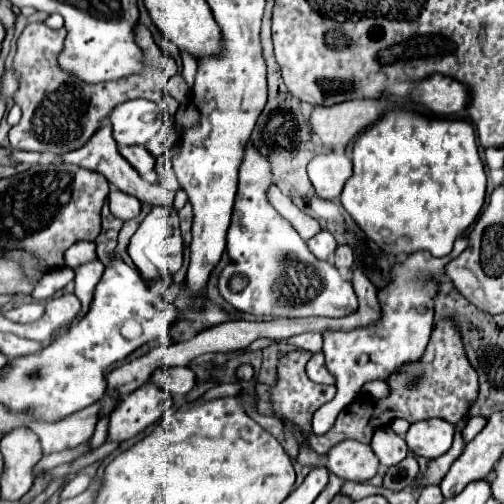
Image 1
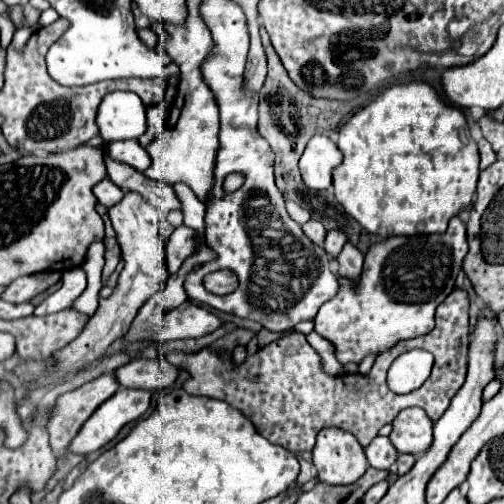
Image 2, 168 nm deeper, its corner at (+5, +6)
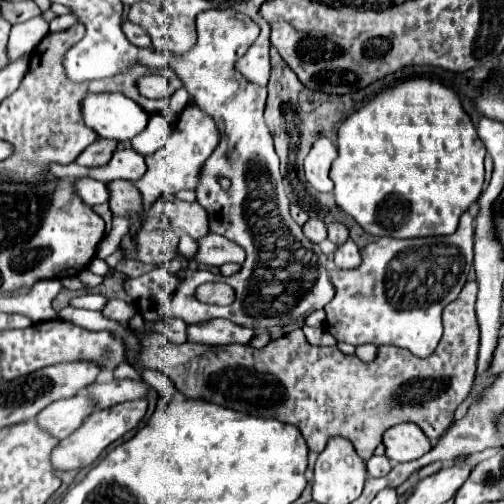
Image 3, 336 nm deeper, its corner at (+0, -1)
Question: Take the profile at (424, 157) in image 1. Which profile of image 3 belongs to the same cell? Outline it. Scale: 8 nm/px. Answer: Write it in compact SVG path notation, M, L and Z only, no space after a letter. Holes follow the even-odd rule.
M412 77L382 89L340 125L338 157L332 163L330 179L334 181L338 207L374 237L410 239L450 235L456 231L460 215L482 193L484 157L486 147L456 91L428 77Z

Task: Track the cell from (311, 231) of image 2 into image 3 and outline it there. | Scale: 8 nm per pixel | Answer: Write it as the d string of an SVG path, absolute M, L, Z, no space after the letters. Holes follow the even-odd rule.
M308 219L302 227L304 235L312 241L312 243L320 243L326 239L326 225L320 219Z

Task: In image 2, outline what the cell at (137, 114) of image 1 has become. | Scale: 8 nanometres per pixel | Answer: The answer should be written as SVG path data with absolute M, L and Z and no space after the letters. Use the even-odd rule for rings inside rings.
M111 92L99 104L97 126L105 142L139 138L147 130L147 106L133 92Z

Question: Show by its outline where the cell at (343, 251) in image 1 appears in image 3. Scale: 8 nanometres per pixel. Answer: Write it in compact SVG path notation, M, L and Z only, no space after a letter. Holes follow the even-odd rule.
M330 223L328 225L328 239L336 245L344 243L348 239L348 229L342 223Z

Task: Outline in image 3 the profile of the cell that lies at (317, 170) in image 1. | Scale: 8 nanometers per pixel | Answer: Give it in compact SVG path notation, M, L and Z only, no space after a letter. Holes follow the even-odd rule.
M320 137L312 151L308 153L308 157L304 159L304 173L308 183L322 193L330 193L334 183L328 177L330 165L336 159L336 147L332 145L332 141L328 137Z

